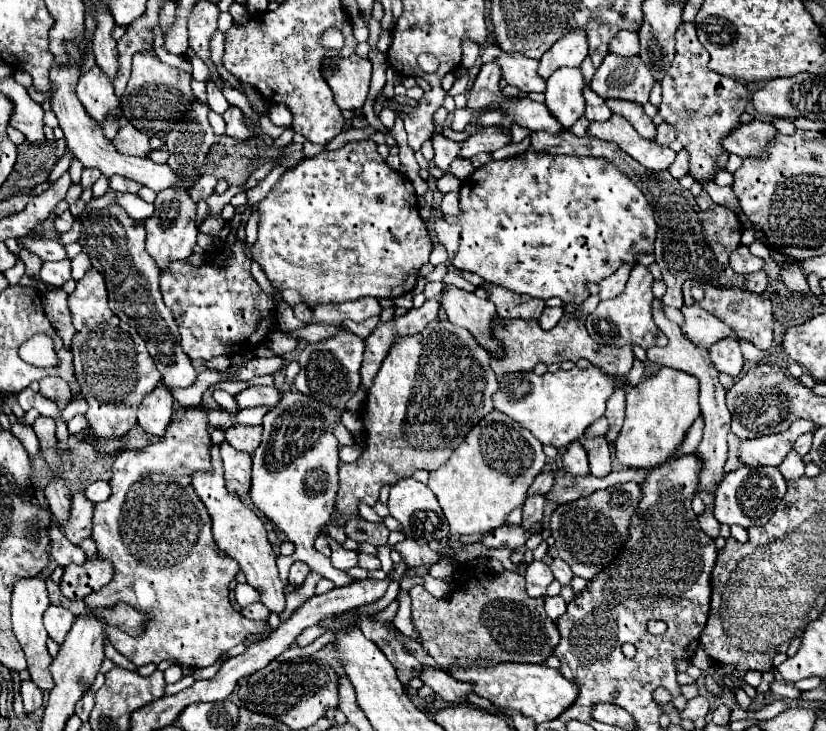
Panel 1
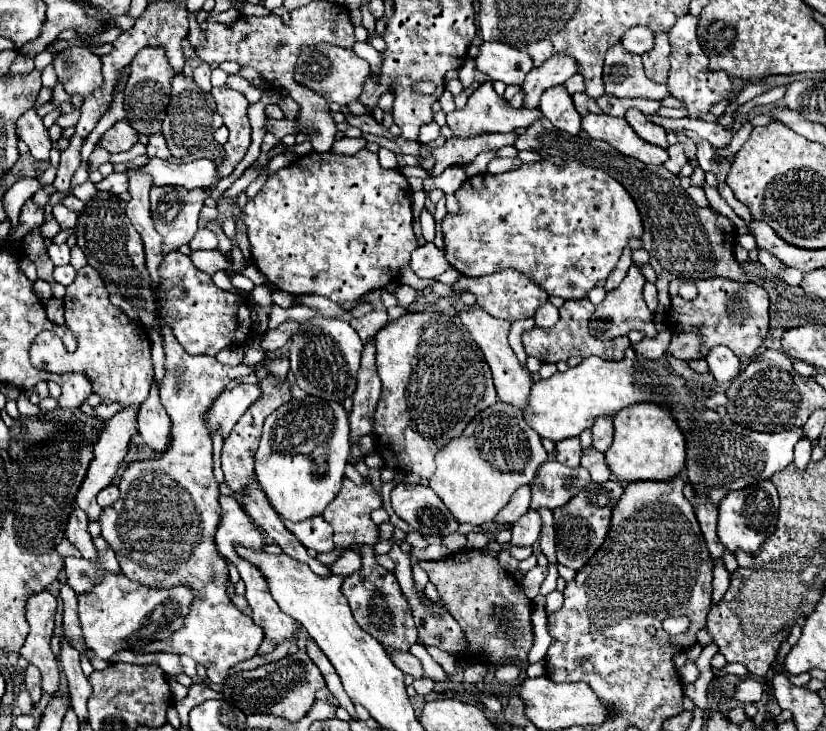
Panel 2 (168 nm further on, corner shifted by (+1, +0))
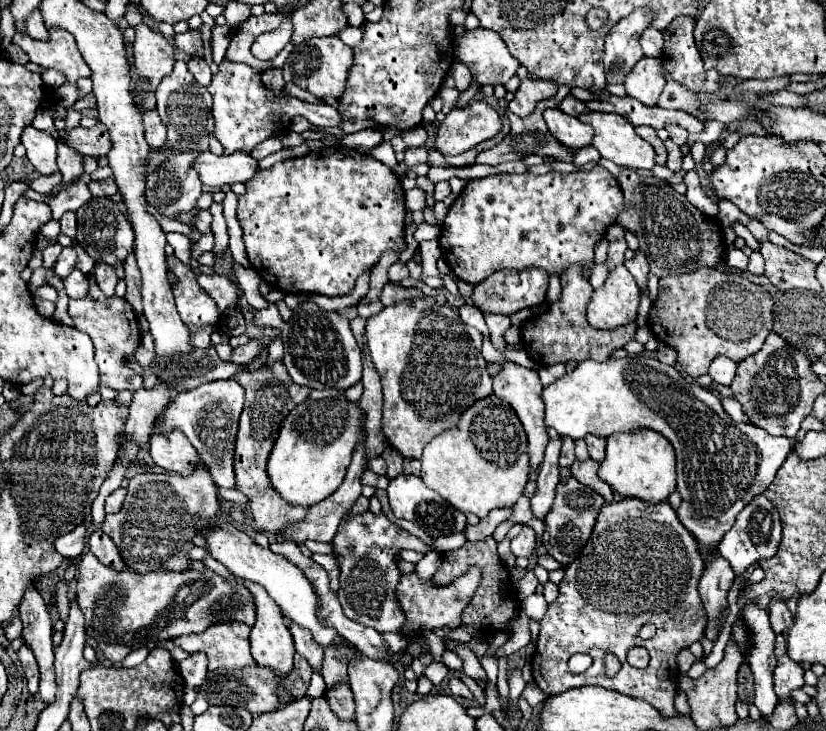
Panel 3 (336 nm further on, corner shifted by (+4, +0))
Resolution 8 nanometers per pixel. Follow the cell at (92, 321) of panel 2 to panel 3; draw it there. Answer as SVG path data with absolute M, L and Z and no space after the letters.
M90 278L90 292L82 300L70 300L68 314L74 320L74 328L86 332L94 342L96 362L100 366L100 384L106 384L116 392L120 390L136 392L138 388L142 388L142 376L138 376L128 366L128 360L134 358L142 334L132 306L124 298L104 296L104 292L100 292L100 288L96 286L94 278Z

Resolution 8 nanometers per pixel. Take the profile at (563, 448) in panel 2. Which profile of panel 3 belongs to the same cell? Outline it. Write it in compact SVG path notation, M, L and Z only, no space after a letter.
M562 438L562 450L560 450L560 466L572 466L574 462L574 440Z

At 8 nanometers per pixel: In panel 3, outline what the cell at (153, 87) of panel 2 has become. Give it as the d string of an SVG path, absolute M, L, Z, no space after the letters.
M142 22L136 26L134 60L136 62L130 68L132 96L136 98L136 108L140 112L148 112L156 108L154 92L160 80L172 72L174 46L160 32Z

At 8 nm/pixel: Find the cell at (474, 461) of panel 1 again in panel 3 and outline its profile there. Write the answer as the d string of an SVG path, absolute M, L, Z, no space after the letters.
M494 394L472 404L472 408L468 408L462 414L458 426L436 436L424 448L424 454L422 454L422 480L424 480L424 484L428 488L440 492L440 496L446 502L450 502L454 508L458 508L460 512L464 512L464 514L472 512L480 518L484 518L494 508L516 504L516 500L524 492L528 476L530 476L528 440L526 440L526 432L522 428L522 422L518 420L512 406Z

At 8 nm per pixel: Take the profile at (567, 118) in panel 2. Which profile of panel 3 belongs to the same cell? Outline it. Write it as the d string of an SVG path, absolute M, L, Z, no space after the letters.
M546 108L544 120L548 124L548 130L570 150L578 150L592 142L592 128L578 118L566 116L560 108Z

